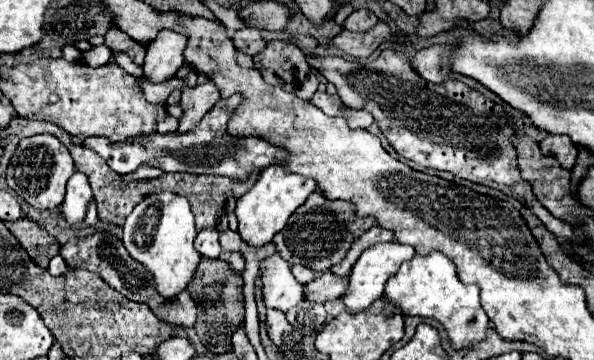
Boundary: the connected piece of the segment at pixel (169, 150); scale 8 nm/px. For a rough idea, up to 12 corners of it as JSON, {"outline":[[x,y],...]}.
{"outline":[[220,100],[186,134],[148,134],[112,144],[86,138],[118,174],[164,172],[244,180],[282,164],[262,138],[232,138],[242,102]]}

